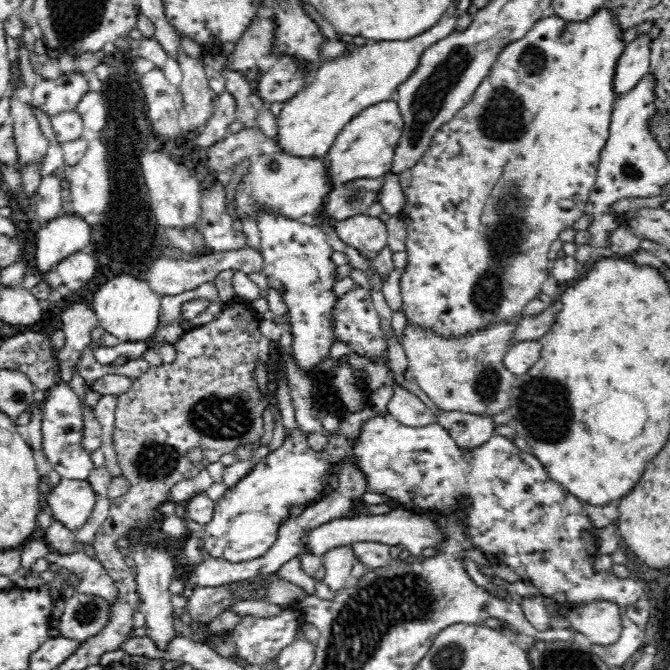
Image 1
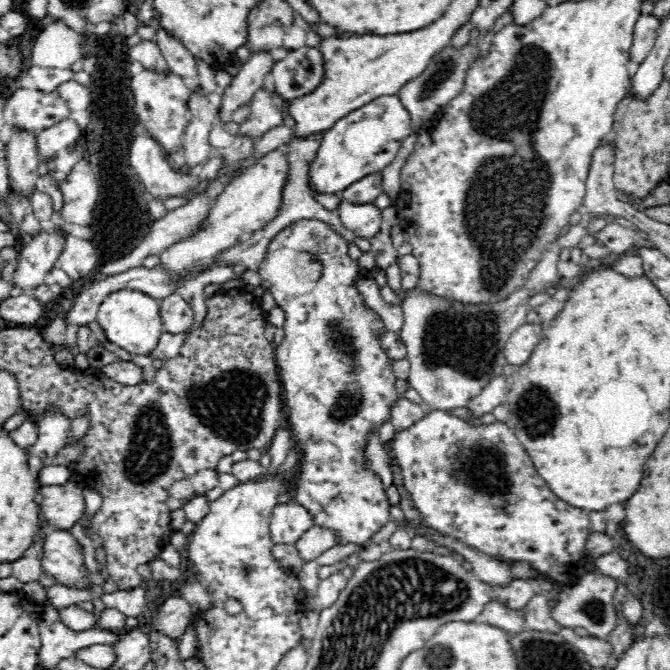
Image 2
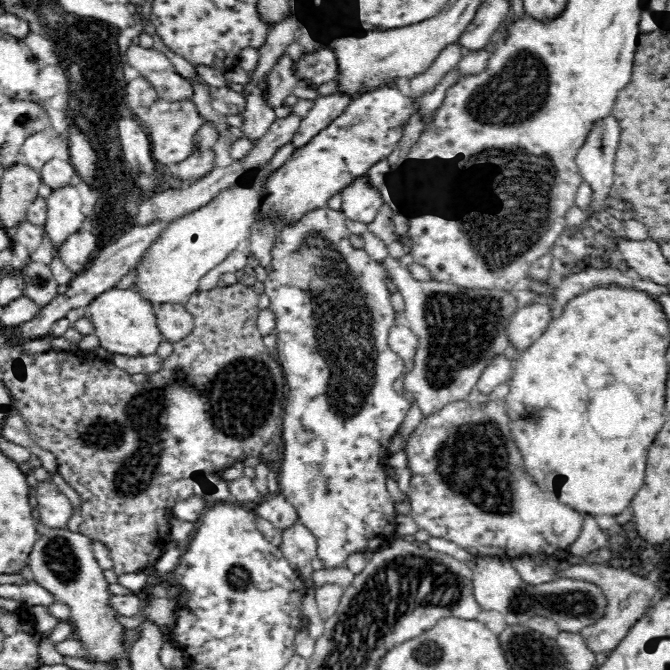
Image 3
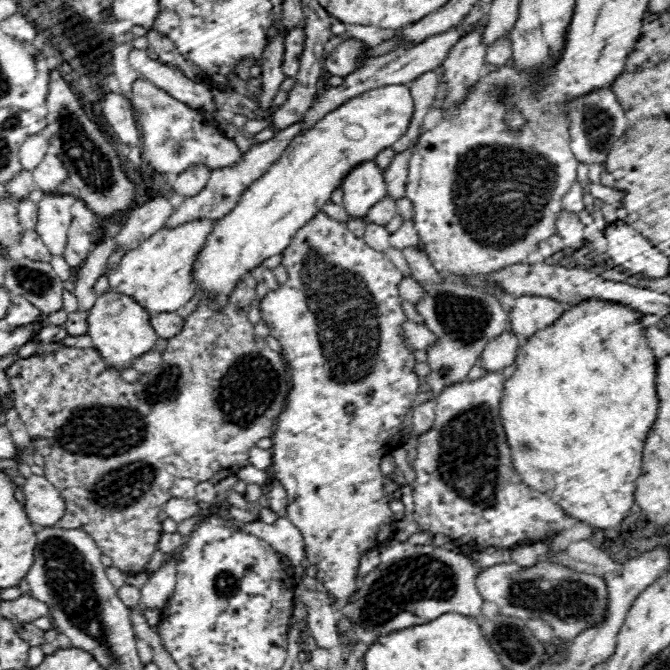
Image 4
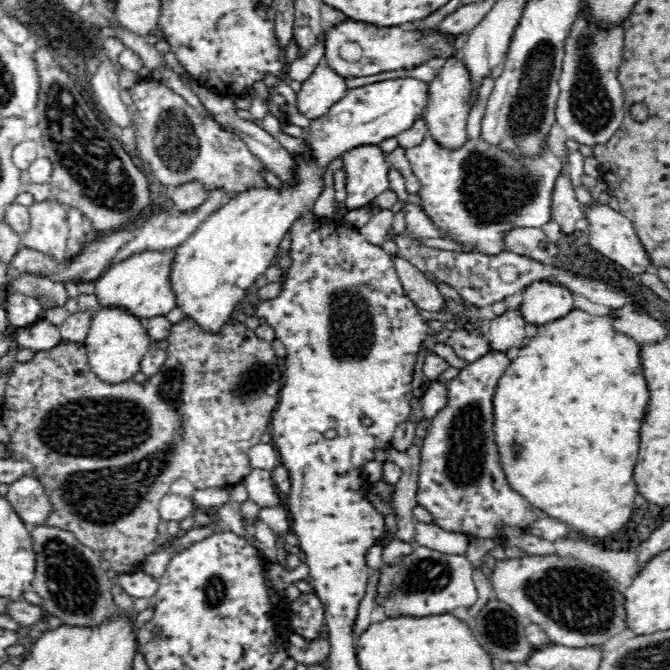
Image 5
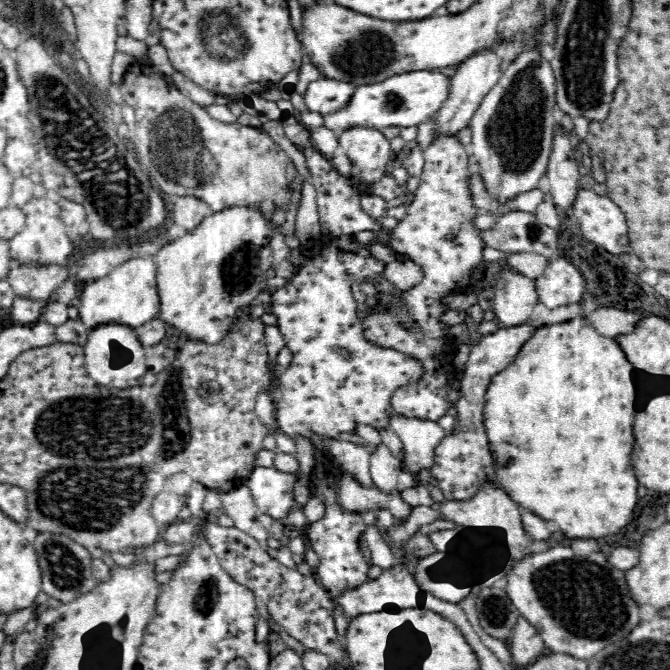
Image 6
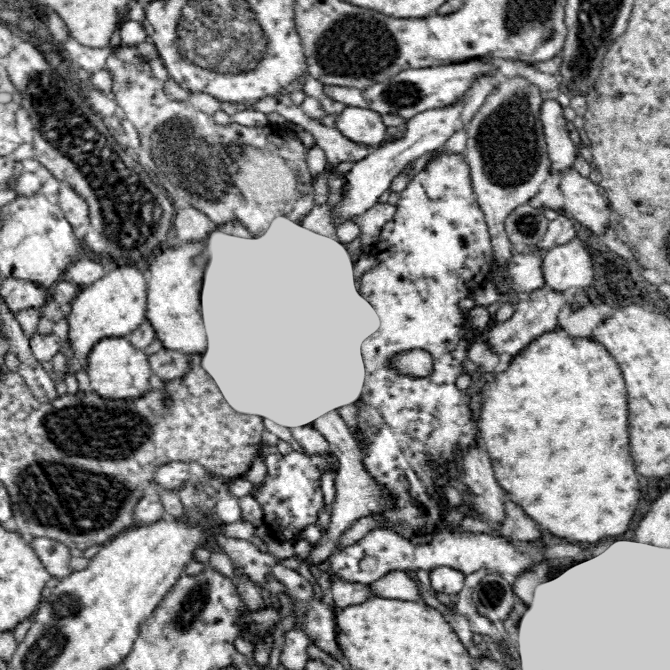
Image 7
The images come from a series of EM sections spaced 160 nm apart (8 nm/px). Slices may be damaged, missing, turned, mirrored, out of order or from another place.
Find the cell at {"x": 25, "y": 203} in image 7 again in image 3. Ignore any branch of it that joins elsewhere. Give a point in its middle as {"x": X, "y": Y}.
{"x": 65, "y": 215}

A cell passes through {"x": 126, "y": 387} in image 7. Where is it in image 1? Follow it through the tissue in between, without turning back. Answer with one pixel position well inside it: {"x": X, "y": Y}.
{"x": 125, "y": 306}

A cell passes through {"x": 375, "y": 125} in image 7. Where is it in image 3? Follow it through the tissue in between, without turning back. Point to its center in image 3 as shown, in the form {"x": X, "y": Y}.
{"x": 360, "y": 203}

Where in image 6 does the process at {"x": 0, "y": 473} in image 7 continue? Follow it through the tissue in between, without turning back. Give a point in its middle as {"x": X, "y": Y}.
{"x": 93, "y": 457}

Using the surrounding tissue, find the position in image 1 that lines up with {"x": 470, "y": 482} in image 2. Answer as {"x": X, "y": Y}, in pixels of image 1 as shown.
{"x": 470, "y": 482}

